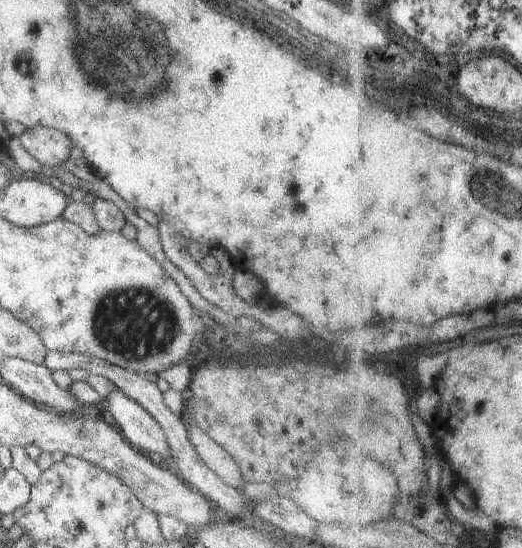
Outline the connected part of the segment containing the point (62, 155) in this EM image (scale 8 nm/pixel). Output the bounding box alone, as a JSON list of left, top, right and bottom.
[19,125,75,169]

